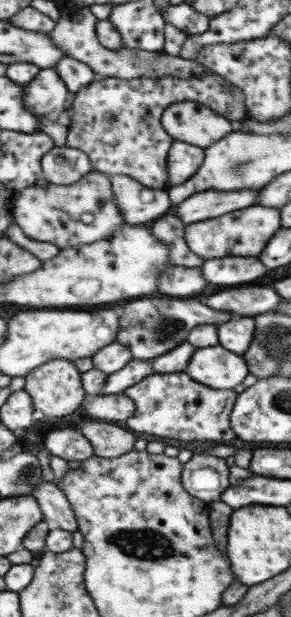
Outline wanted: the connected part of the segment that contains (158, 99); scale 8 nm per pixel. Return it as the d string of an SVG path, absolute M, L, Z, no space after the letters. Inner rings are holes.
M202 73L187 79L179 79L175 76L156 78L142 76L134 80L122 80L101 76L75 93L73 110L67 115L67 119L71 115L71 120L68 120L67 146L83 150L88 154L94 171L105 173L107 176L123 174L151 189L167 188L166 157L173 140L161 128L161 112L167 105L182 101L203 104L231 122L241 120L247 115L243 92L216 73Z

